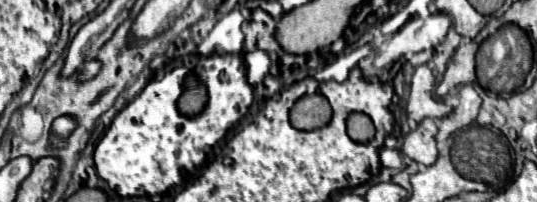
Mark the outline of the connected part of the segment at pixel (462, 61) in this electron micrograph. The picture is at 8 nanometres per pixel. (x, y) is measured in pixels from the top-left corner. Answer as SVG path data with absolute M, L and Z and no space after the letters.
M487 32L479 34L477 38L473 38L471 42L467 44L461 44L457 48L457 52L453 54L449 66L447 66L447 72L441 80L441 84L437 86L435 94L437 96L445 96L449 90L453 90L455 86L461 86L461 84L473 84L477 80L475 76L475 52L479 48L479 44L487 38L485 36Z

